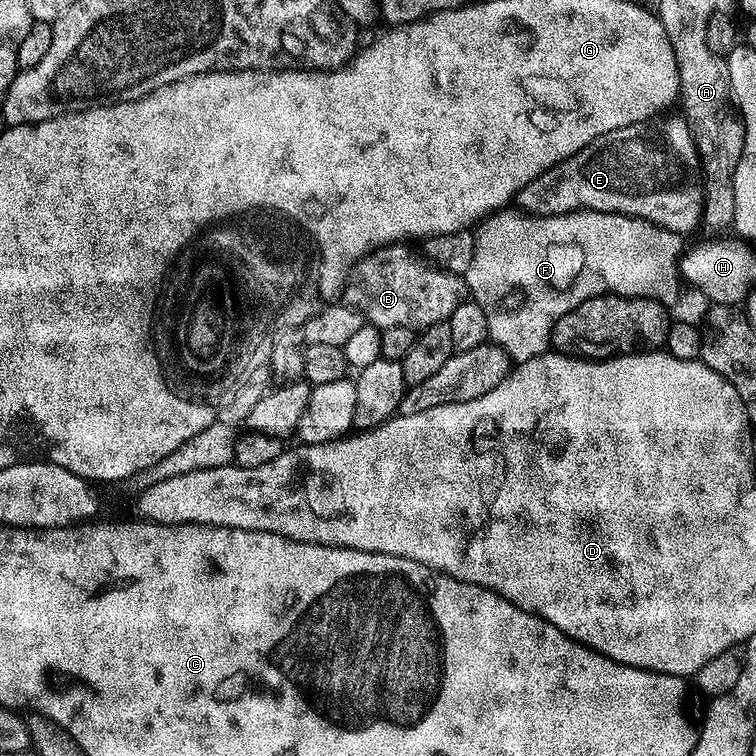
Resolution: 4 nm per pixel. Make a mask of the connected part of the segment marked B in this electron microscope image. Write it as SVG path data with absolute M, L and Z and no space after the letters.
M404 246L378 248L351 269L343 285L343 303L364 315L365 321L383 330L390 326L406 326L423 330L445 323L468 296L463 275L445 272L435 266L415 260Z

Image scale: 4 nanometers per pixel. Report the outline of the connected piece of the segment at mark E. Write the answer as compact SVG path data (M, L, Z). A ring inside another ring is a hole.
M653 118L651 120L643 120L642 122L634 122L634 126L622 126L610 134L602 134L602 138L594 138L594 142L587 144L582 151L565 160L563 164L556 164L550 170L538 174L538 178L534 178L534 182L527 184L517 194L515 203L530 216L564 216L568 212L579 212L581 210L589 212L617 212L619 216L632 216L635 220L649 220L650 223L658 225L659 228L665 228L677 234L692 232L696 227L699 229L704 214L704 194L701 188L702 176L697 171L698 157L696 154L696 143L692 141L692 133L688 131L683 123L671 124L670 121L664 119Z

